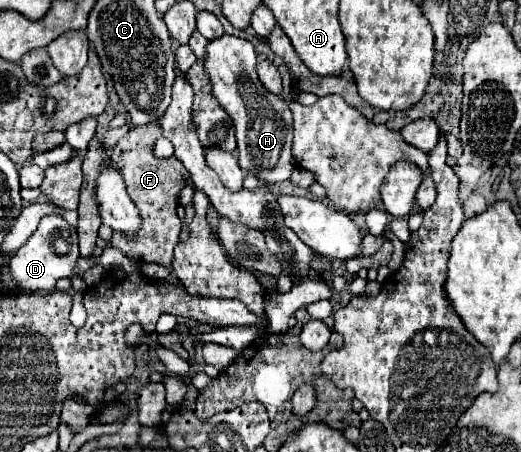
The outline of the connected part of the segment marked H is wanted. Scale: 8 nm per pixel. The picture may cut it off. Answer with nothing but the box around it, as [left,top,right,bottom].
[204,34,294,184]

